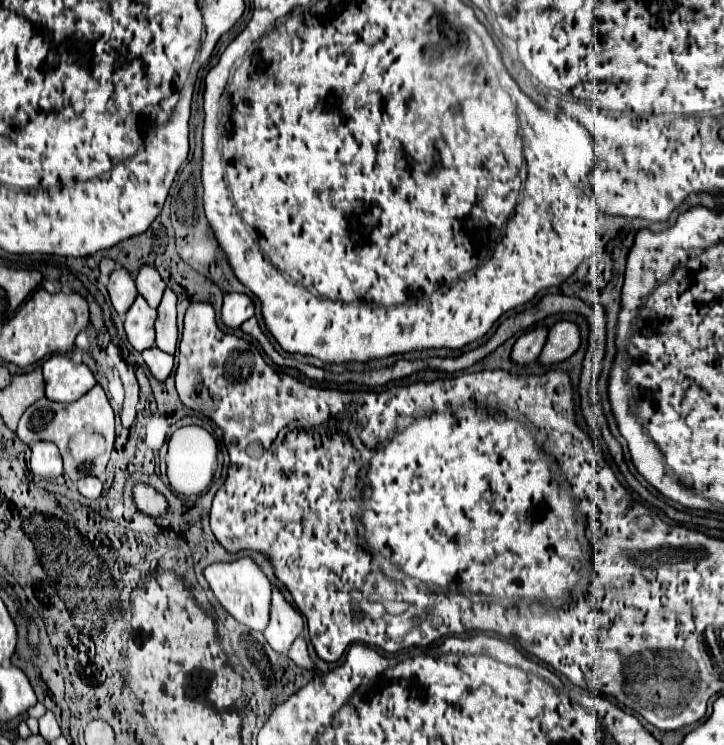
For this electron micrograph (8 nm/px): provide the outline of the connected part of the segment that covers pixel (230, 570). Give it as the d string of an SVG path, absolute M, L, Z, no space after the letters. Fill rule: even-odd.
M242 557L232 563L214 563L206 569L206 581L210 583L216 599L222 607L242 625L248 625L254 631L264 631L270 619L270 597L272 585L266 575L256 567L250 557Z

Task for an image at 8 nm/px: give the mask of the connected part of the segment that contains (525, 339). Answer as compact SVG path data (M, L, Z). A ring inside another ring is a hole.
M536 327L536 329L520 335L512 347L510 359L516 365L528 365L528 363L536 361L544 343L546 343L546 333L548 333L546 327Z

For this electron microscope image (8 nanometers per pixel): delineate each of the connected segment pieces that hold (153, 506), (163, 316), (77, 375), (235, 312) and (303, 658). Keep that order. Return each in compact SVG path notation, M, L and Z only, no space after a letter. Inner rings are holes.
M136 485L134 501L140 511L144 511L146 515L152 515L152 517L166 513L166 507L168 507L168 501L158 491L154 491L150 485Z
M172 289L164 291L162 303L158 307L158 319L156 319L156 347L164 353L174 355L176 351L176 339L178 339L178 327L176 327L176 295Z
M50 355L42 363L42 371L46 381L46 397L50 401L72 403L96 385L92 371L86 365L76 365L66 355Z
M226 293L222 303L222 323L230 329L238 329L246 319L254 315L254 303L244 293Z
M298 637L296 643L290 647L288 657L290 657L296 665L300 665L300 667L304 667L304 669L312 669L312 661L310 661L308 651L306 651L306 641L304 641L302 637Z

